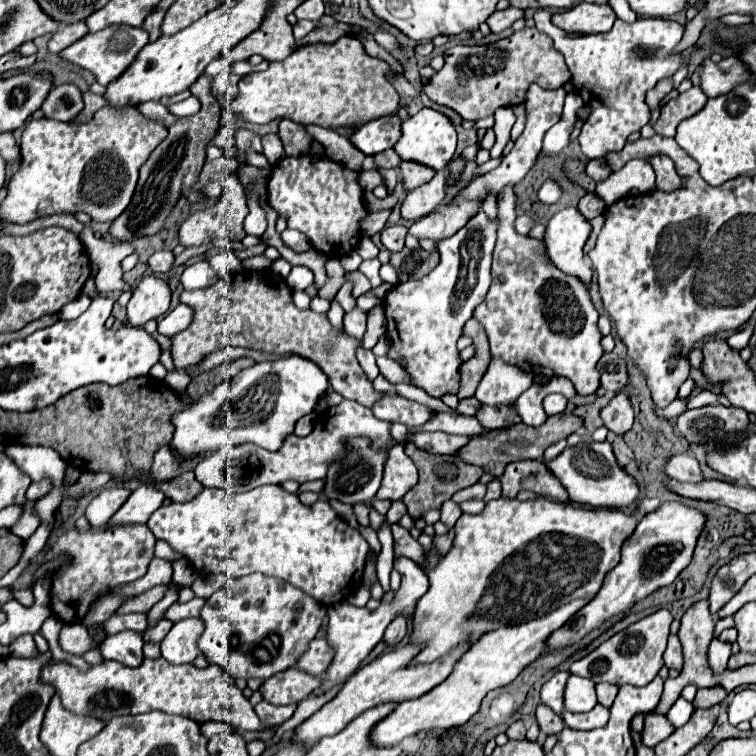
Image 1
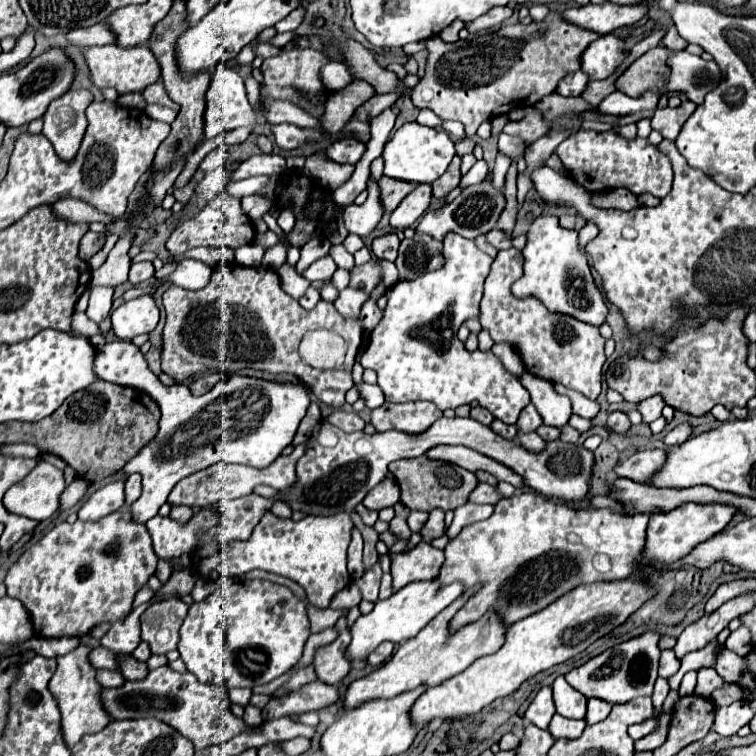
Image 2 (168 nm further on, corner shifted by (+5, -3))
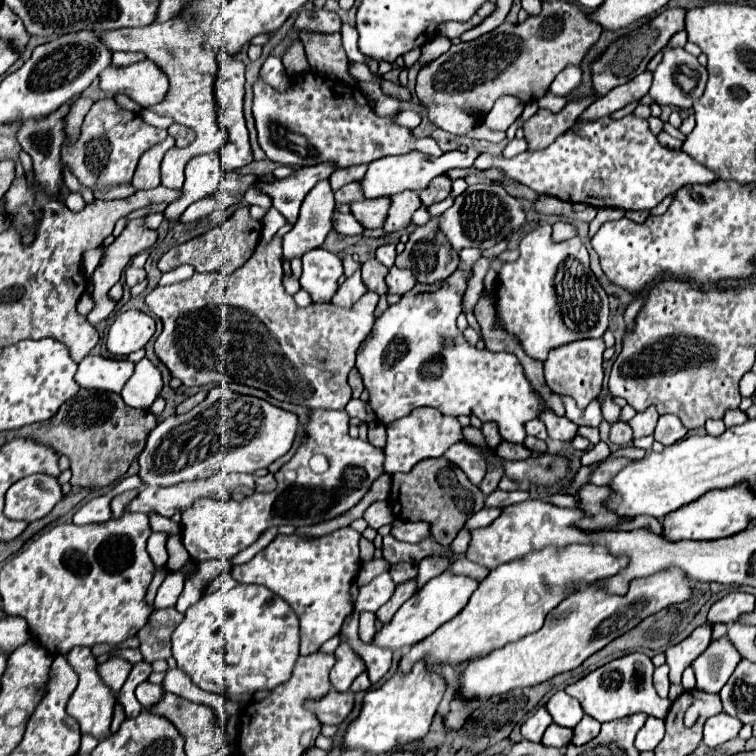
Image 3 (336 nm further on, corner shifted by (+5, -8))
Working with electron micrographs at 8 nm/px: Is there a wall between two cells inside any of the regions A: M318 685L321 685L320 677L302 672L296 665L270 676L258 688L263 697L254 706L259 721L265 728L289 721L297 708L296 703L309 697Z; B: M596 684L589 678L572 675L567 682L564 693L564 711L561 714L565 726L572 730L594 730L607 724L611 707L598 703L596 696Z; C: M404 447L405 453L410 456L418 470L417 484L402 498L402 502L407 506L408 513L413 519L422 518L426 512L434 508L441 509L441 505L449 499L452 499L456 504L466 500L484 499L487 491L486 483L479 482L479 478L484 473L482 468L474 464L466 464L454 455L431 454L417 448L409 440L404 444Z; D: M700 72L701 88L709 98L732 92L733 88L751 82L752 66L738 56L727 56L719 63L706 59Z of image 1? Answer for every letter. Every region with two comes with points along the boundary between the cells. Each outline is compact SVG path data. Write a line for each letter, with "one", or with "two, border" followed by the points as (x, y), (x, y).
A: two, border (263, 699), (276, 704), (295, 704)
B: two, border (598, 703), (587, 711), (574, 712), (564, 710)
C: two, border (478, 481), (462, 487), (452, 498)
D: one

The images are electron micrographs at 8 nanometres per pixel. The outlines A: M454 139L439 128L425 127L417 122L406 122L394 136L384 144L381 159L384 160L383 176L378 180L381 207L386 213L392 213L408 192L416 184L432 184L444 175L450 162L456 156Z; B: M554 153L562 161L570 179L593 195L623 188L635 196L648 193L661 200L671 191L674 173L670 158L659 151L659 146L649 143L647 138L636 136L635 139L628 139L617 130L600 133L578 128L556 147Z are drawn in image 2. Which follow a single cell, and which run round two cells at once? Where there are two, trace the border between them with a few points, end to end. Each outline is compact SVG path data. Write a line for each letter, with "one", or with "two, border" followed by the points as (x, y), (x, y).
A: two, border (382, 176), (398, 178), (401, 181), (413, 182), (415, 184)
B: one

